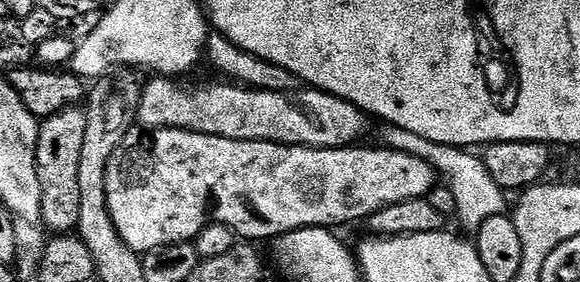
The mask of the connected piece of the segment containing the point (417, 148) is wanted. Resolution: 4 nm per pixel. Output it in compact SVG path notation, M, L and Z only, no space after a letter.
M389 126L383 127L381 130L383 131L381 143L385 147L395 148L397 151L416 158L424 158L424 162L428 162L434 167L435 173L454 172L450 176L448 187L455 195L456 220L462 223L463 230L461 229L461 231L463 233L476 234L480 230L480 226L484 226L484 222L488 222L488 218L507 215L506 199L508 199L508 193L505 188L496 186L492 174L488 174L488 170L484 166L481 155L464 148L453 148L436 142L428 142L428 138L420 138L420 134L412 134L408 130Z

